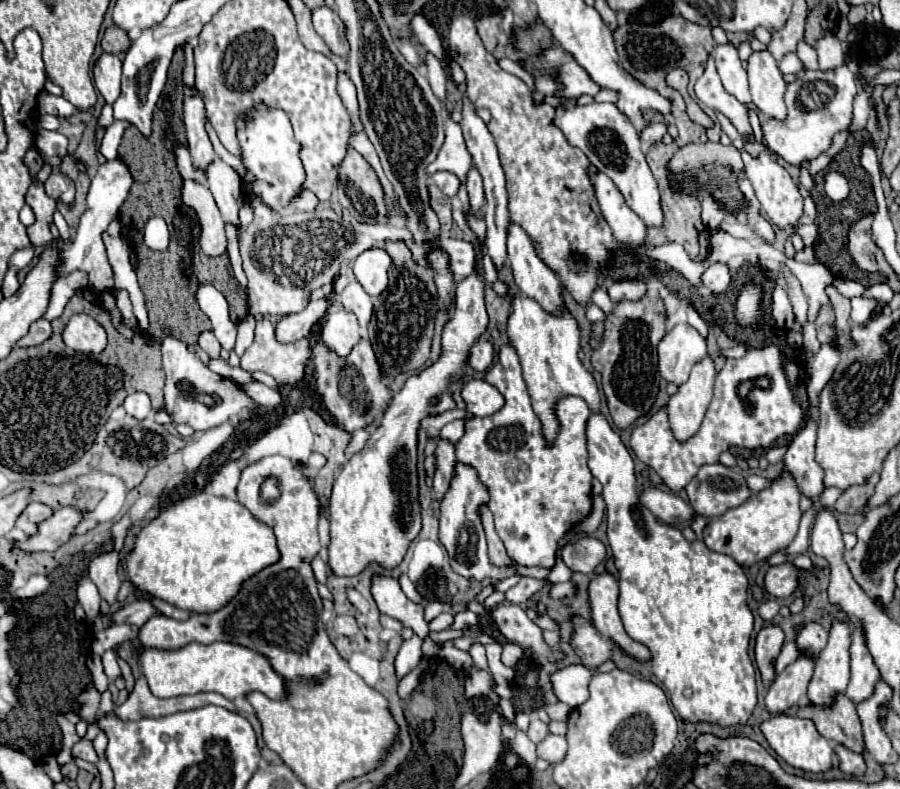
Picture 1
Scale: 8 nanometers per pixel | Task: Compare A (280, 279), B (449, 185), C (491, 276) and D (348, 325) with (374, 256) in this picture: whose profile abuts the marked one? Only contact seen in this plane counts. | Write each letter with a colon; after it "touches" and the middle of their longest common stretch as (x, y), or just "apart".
A: touches (367, 249)
B: apart
C: apart
D: apart

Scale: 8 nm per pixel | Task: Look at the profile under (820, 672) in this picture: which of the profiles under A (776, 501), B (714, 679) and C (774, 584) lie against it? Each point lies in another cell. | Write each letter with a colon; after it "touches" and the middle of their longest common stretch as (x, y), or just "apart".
A: apart
B: apart
C: apart

